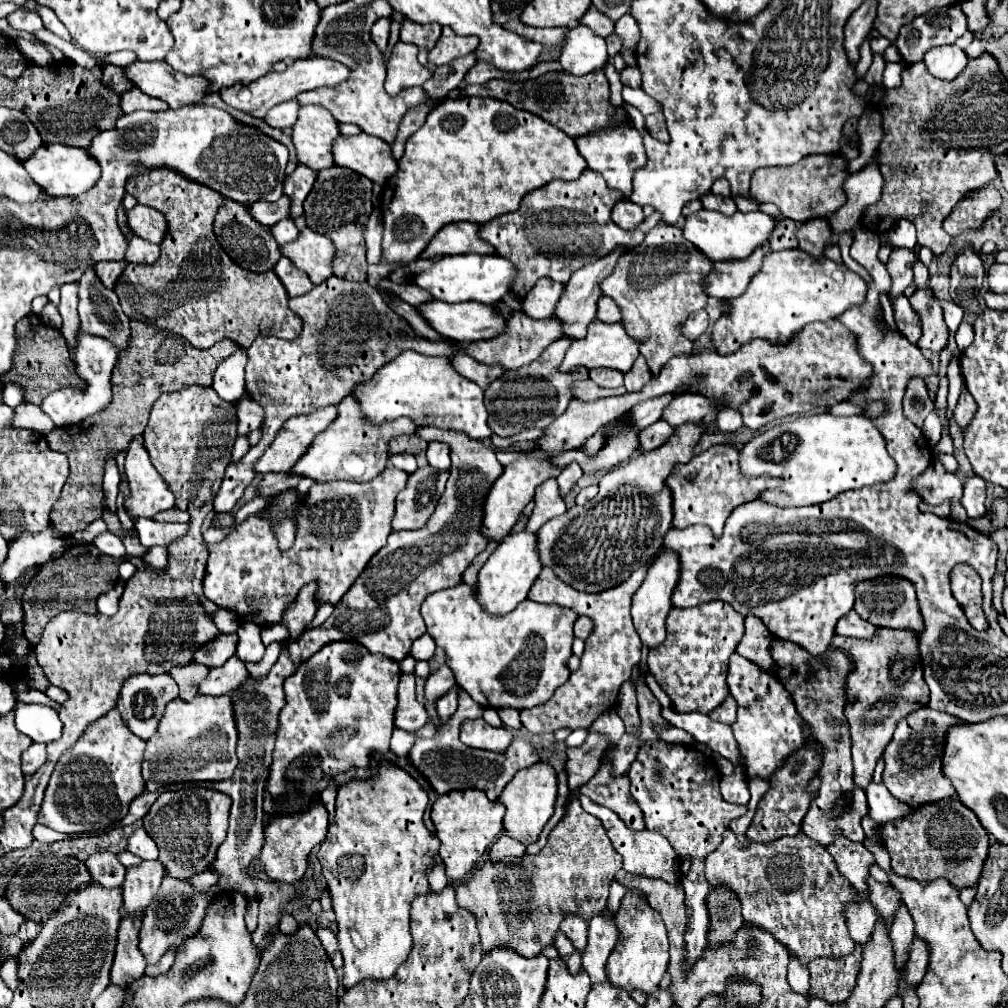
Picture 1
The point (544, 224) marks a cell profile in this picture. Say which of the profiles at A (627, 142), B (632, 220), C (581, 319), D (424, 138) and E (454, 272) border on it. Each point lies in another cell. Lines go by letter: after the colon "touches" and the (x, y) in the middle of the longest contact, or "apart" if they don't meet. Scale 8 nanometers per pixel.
A: touches (607, 182)
B: touches (616, 223)
C: touches (593, 261)
D: touches (532, 191)
E: touches (512, 266)

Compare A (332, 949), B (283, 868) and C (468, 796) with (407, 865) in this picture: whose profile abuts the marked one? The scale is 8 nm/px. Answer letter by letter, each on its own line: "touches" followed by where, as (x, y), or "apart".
A: touches (340, 950)
B: touches (325, 834)
C: touches (438, 840)

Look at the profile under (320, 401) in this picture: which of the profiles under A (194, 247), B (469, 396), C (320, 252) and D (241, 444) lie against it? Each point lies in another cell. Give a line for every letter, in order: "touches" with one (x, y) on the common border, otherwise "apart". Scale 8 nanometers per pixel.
A: touches (280, 337)
B: touches (393, 359)
C: touches (323, 280)
D: touches (243, 456)

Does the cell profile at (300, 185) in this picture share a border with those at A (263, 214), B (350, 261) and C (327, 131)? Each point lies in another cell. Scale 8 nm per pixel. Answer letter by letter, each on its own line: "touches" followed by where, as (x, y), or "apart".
A: touches (290, 204)
B: touches (308, 193)
C: touches (308, 167)

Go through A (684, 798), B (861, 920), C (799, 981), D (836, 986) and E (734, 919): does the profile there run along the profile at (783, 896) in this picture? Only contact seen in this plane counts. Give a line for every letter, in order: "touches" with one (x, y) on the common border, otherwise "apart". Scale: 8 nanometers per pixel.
A: touches (710, 853)
B: touches (846, 920)
C: touches (799, 960)
D: touches (831, 957)
E: touches (737, 897)

